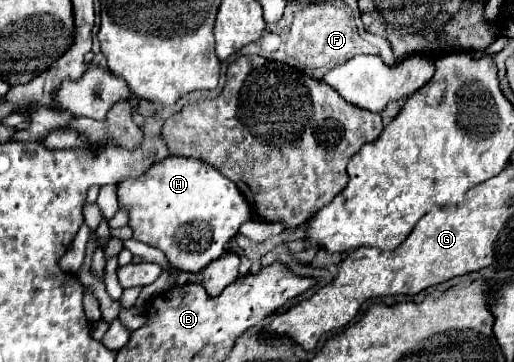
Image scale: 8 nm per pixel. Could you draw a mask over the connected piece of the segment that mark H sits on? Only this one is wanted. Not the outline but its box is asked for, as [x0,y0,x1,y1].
[117,156,251,272]

